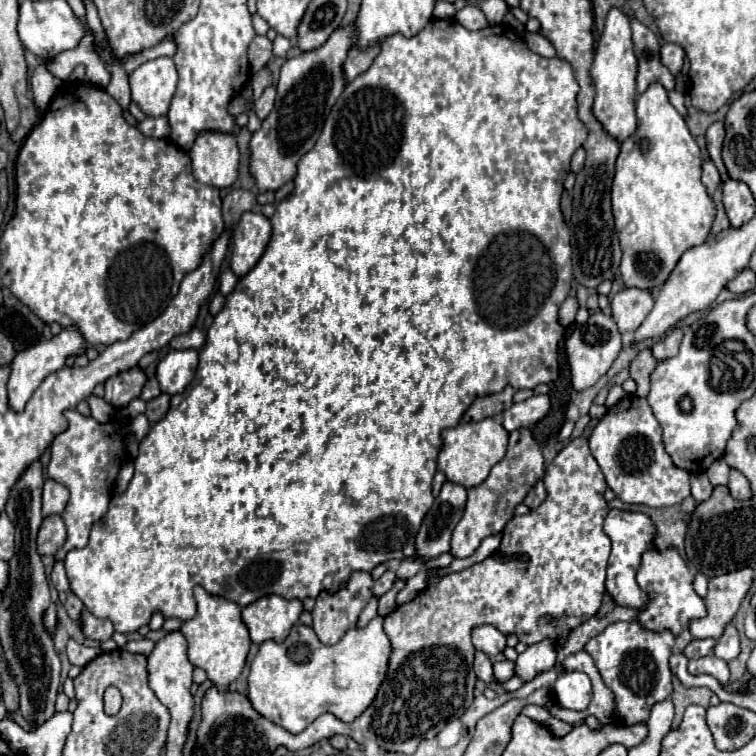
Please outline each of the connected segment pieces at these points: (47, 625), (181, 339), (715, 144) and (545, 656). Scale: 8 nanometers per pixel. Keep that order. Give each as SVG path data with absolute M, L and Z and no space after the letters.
M50 603L50 607L46 609L42 623L44 623L44 629L48 631L48 635L54 635L54 633L56 633L56 623L58 623L58 617L56 617L56 605L54 605L54 603Z
M192 327L192 331L184 333L184 335L176 335L172 341L170 341L170 347L172 349L202 349L206 343L206 335L204 331L200 331L198 327Z
M716 121L708 127L706 131L706 147L708 147L708 153L710 153L710 159L714 161L714 165L718 167L720 171L720 177L722 181L728 181L728 173L726 173L726 167L722 163L722 157L720 157L720 149L722 149L722 141L724 141L724 123L722 121Z
M542 641L538 645L530 645L516 659L516 677L522 681L532 681L536 675L542 675L554 667L556 651L550 641Z

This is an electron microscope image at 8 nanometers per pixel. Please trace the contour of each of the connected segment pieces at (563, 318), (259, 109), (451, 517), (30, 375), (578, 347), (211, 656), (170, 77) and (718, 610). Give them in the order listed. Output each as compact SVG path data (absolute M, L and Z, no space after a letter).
M570 295L570 297L564 301L564 305L560 307L560 323L562 323L562 325L570 325L570 323L574 321L576 313L578 313L578 299L576 299L574 295Z
M270 85L270 87L264 89L262 97L260 97L258 101L254 101L254 111L256 111L256 115L258 115L260 119L264 119L264 117L272 111L272 107L274 107L274 99L276 99L276 87Z
M446 481L428 515L424 515L424 521L416 533L414 557L422 557L422 561L428 563L430 559L436 559L442 553L450 551L452 531L462 519L464 505L466 505L466 489L458 483Z
M62 329L60 335L54 335L48 341L40 341L38 345L34 345L32 349L28 347L26 351L20 351L14 361L12 361L12 373L8 379L8 405L12 407L12 411L24 411L28 399L32 397L32 393L36 391L36 387L54 371L64 367L64 361L68 355L80 355L84 353L84 339L76 329Z
M602 311L592 313L586 325L580 325L572 331L572 335L566 339L566 355L568 365L572 373L572 386L576 391L584 391L592 387L614 363L618 353L622 351L622 335L610 315L604 315Z
M204 587L194 589L198 611L192 619L184 621L180 631L188 639L188 659L194 667L202 667L208 679L218 687L232 683L244 669L250 651L250 635L240 617L240 607L224 597L210 595Z
M170 57L142 63L130 73L132 101L150 117L166 115L178 83L178 71Z
M742 567L710 579L708 595L704 599L708 613L704 619L692 619L690 623L690 633L694 639L718 639L722 635L726 623L732 621L744 595L748 593L752 577L752 567Z

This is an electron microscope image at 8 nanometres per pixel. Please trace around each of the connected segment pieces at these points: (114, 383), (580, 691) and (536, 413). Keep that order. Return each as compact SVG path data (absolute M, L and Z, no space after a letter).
M132 367L128 371L122 371L120 375L114 375L104 383L106 387L104 399L114 407L124 407L140 395L144 383L146 383L146 371L142 367Z
M570 671L564 673L562 677L556 679L554 687L554 697L556 701L566 707L566 709L574 709L574 711L584 711L592 699L592 685L586 673L582 671Z
M534 395L522 403L514 403L510 409L502 413L502 425L504 429L520 429L520 427L530 427L536 421L540 421L550 409L550 399L548 395Z

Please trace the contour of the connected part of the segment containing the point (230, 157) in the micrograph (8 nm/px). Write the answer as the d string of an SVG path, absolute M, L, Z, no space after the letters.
M200 131L192 149L192 171L194 177L212 187L228 187L238 175L238 143L236 133L222 131Z

